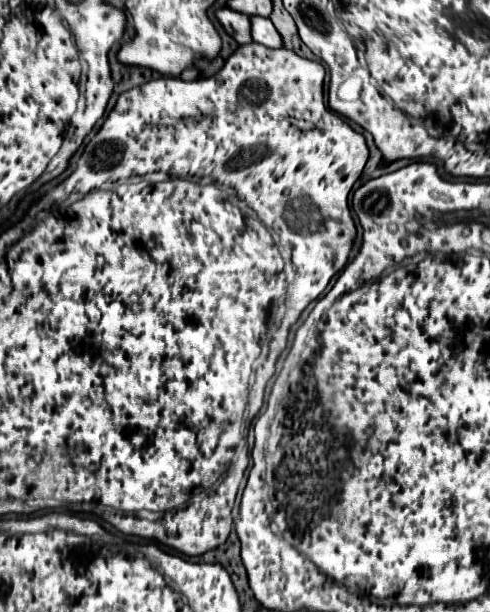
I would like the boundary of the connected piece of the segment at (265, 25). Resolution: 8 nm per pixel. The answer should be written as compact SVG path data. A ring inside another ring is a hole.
M251 16L251 34L253 40L267 46L267 48L281 48L281 34L275 30L273 22L269 18L261 18L261 16Z

